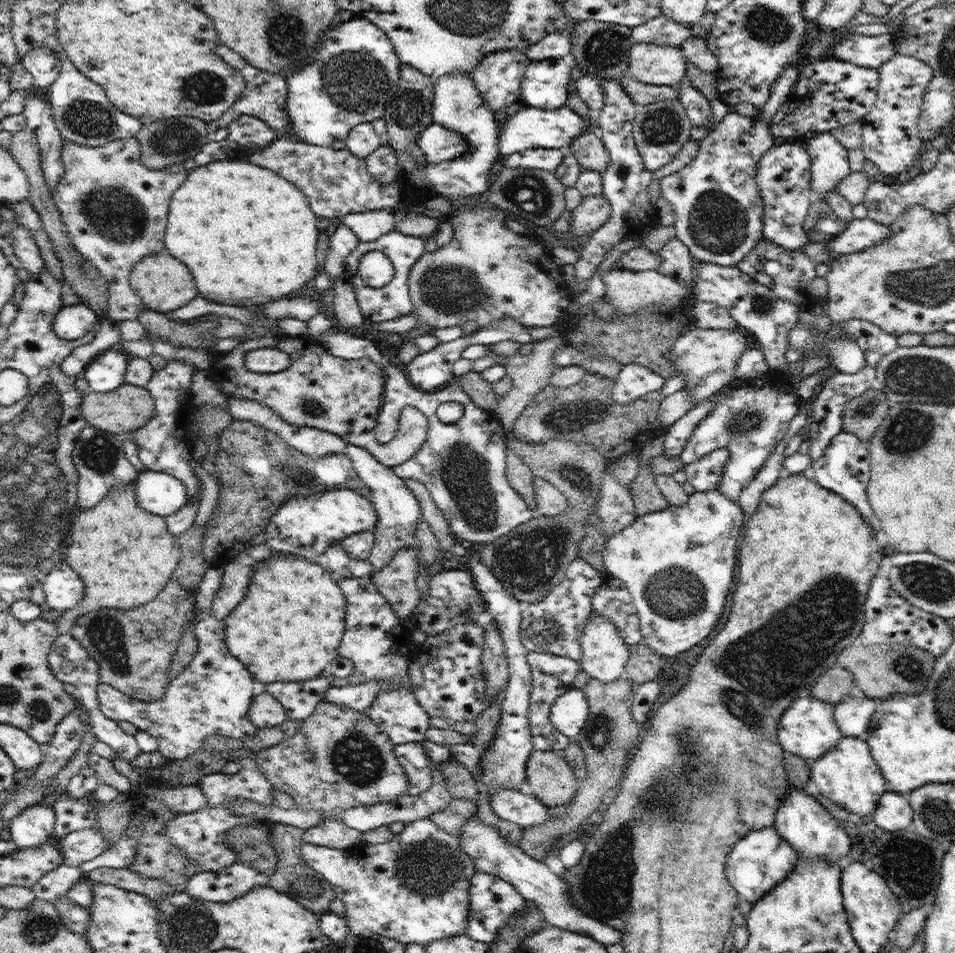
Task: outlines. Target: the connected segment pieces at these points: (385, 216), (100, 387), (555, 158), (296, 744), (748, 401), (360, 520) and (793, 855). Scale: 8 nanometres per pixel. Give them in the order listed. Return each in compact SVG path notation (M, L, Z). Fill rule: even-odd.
M390 208L350 213L341 217L339 223L350 228L360 241L369 243L395 228L395 213Z
M113 349L105 350L82 369L81 377L96 392L112 392L125 383L128 355Z
M528 148L522 152L509 154L504 158L503 164L518 168L540 168L555 171L562 162L563 154L560 148Z
M320 701L314 712L306 720L302 720L299 731L278 744L258 750L254 755L258 768L276 791L290 795L300 809L322 811L334 814L326 818L322 824L312 826L303 832L303 843L316 844L329 848L347 849L361 841L362 832L348 828L340 822L340 813L348 808L361 805L372 805L378 802L387 802L405 795L408 788L408 774L404 772L394 752L395 744L390 737L370 720L366 712L356 711L339 704Z
M733 379L723 390L716 392L719 400L710 414L700 421L680 454L687 465L718 449L730 452L730 458L722 465L717 488L724 496L739 504L739 496L759 474L766 459L776 445L786 436L792 419L799 411L799 394L792 390L782 391L778 386L766 385L764 380Z
M349 488L325 490L310 496L289 496L264 530L265 538L274 551L290 553L309 561L321 561L325 550L351 534L374 530L378 513L370 498Z
M775 827L752 831L742 837L728 855L726 878L743 900L758 902L797 868L798 858L798 852L778 834Z

